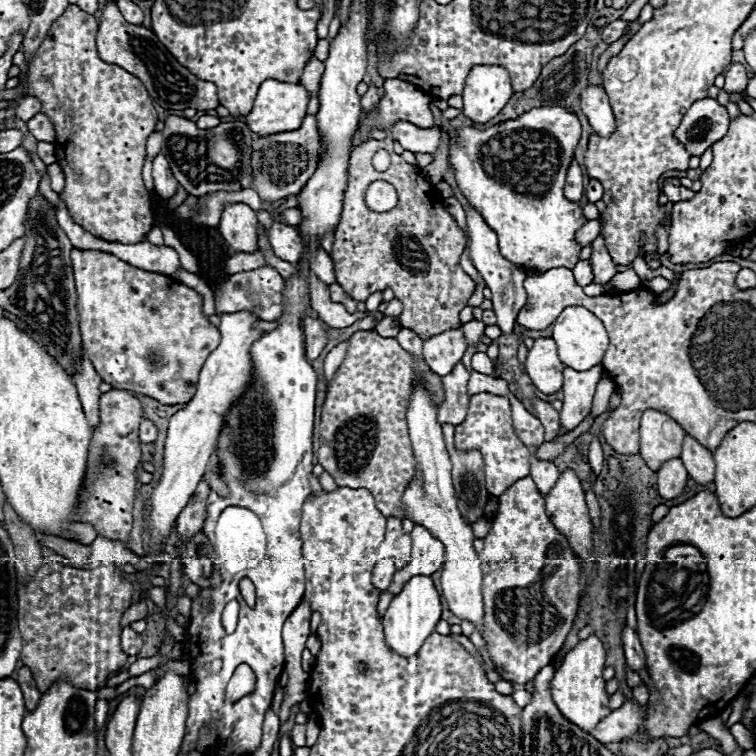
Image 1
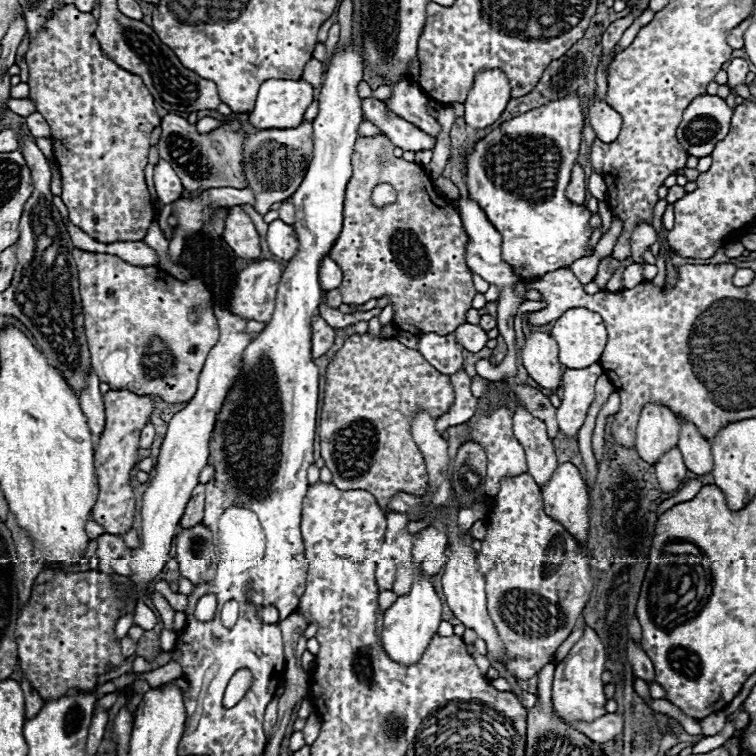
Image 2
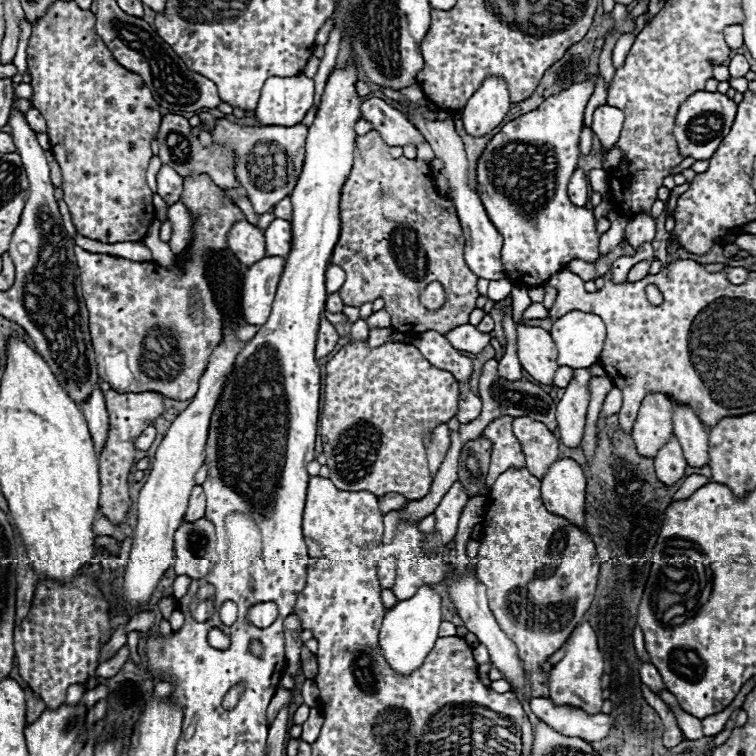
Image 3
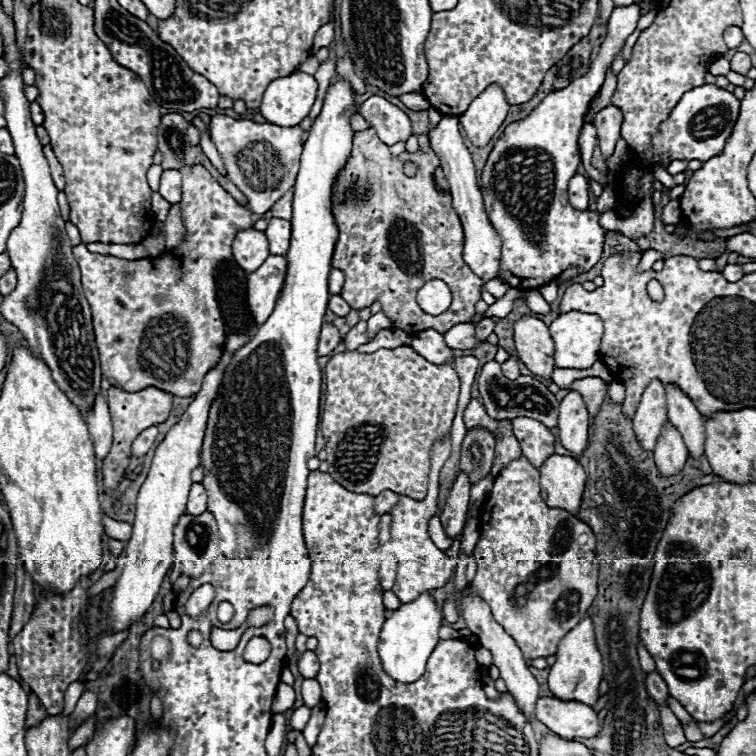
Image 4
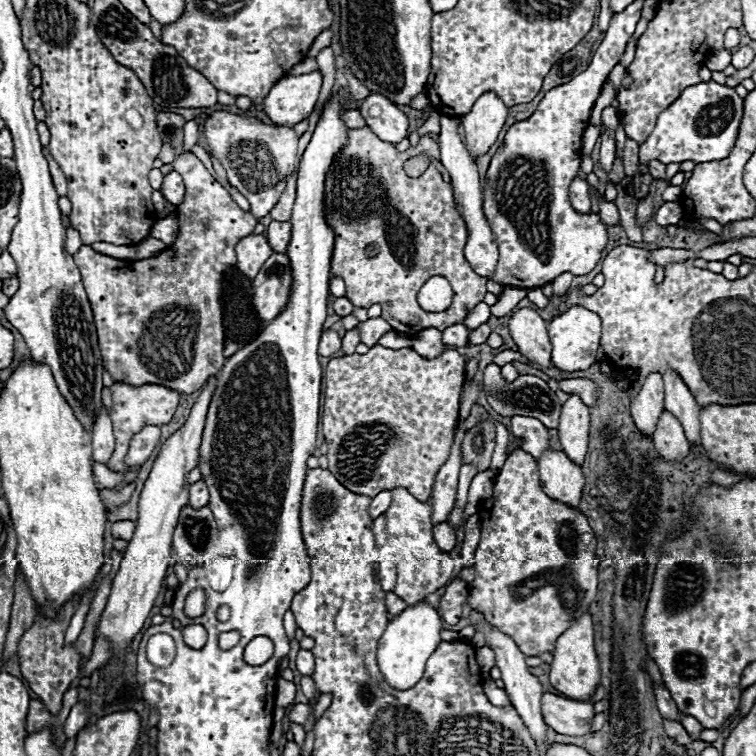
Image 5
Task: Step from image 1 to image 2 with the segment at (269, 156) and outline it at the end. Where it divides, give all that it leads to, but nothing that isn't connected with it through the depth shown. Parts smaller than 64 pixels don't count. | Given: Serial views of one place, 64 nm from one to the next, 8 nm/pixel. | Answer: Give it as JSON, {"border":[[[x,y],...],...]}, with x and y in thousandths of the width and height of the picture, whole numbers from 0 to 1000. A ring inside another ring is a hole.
{"border":[[[402,159],[394,169],[347,172],[325,185],[325,238],[339,257],[339,280],[352,283],[362,267],[384,262],[399,243],[413,209],[413,161]]]}

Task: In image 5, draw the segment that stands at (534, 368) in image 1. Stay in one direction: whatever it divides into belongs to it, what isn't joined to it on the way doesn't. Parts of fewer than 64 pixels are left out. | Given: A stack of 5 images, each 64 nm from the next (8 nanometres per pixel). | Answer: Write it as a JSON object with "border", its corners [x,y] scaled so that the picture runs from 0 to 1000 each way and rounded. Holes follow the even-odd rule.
{"border":[[[690,407],[680,413],[675,421],[675,442],[690,471],[717,487],[730,487],[730,455],[725,447],[725,434],[709,410]]]}

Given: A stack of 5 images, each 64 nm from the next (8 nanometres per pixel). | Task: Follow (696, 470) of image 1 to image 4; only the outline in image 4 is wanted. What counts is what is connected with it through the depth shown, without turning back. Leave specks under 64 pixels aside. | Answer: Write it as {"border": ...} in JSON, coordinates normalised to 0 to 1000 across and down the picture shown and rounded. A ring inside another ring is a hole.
{"border":[[[889,508],[881,511],[881,529],[884,529],[884,553],[889,563],[902,574],[913,606],[918,608],[929,606],[934,585],[931,553],[926,550],[915,529]]]}

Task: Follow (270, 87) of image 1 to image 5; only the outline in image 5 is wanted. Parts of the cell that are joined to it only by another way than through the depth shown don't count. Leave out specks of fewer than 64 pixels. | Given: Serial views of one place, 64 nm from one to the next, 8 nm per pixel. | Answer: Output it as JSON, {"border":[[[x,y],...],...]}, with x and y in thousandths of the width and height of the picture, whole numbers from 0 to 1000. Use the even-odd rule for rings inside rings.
{"border":[[[423,95],[376,101],[349,130],[349,148],[368,167],[389,167],[410,153],[421,132],[423,114]]]}

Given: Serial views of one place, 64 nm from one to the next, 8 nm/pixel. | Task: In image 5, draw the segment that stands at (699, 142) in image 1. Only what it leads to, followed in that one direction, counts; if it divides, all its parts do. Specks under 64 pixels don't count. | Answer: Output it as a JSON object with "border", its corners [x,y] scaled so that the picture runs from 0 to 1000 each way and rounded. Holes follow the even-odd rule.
{"border":[[[926,108],[902,122],[902,127],[870,153],[868,169],[860,183],[847,190],[847,214],[857,217],[860,212],[873,212],[876,217],[886,214],[939,214],[955,212],[963,206],[971,193],[971,180],[981,159],[984,132],[963,114],[947,108]]]}

